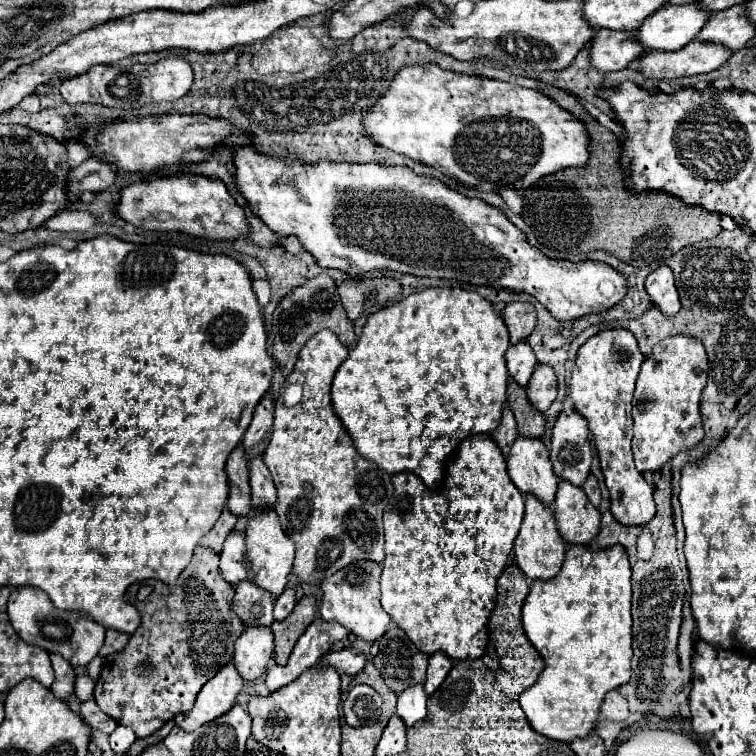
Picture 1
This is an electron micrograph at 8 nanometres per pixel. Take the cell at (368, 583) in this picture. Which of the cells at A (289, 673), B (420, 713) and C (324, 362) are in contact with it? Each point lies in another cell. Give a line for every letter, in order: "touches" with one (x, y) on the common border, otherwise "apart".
A: touches (336, 621)
B: apart
C: touches (350, 564)

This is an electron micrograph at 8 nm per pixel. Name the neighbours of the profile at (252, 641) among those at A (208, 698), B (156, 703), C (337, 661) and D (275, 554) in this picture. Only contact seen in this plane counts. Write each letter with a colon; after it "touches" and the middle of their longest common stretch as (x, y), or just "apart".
A: touches (239, 673)
B: touches (235, 641)
C: apart
D: apart

